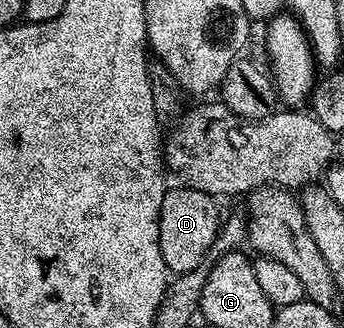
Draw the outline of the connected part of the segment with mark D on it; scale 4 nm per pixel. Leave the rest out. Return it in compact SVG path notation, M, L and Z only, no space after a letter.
M186 185L178 186L168 188L163 195L158 239L162 260L165 261L168 272L173 275L184 275L202 266L208 258L211 245L221 226L221 214L219 215L216 205L218 202L214 196Z

